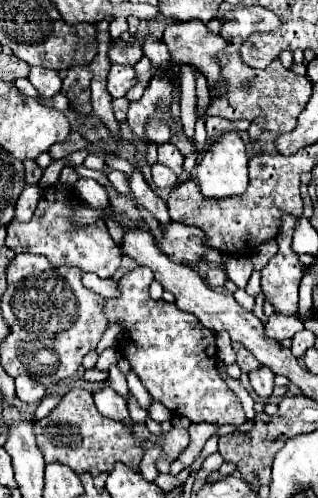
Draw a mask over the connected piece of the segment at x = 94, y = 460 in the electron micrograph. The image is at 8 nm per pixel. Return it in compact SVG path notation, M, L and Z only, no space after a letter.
M72 388L62 396L58 406L40 422L36 422L36 438L38 448L44 454L46 462L58 462L70 466L76 474L90 472L92 476L98 476L100 472L110 472L112 462L124 462L128 466L134 466L138 470L138 464L142 460L142 448L140 440L148 438L158 442L170 460L176 460L178 454L188 446L188 430L186 428L172 428L164 434L162 440L154 438L144 424L134 424L134 428L124 426L122 422L114 422L106 416L102 416L92 400L92 392L84 388Z

